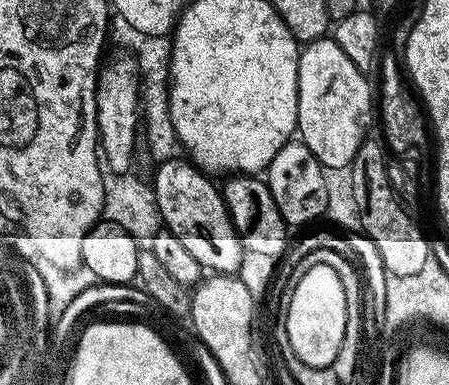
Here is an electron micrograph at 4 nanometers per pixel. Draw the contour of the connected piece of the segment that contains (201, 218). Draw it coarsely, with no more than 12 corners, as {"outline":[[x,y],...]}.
{"outline":[[167,158],[153,187],[162,227],[211,274],[245,253],[218,183]]}

